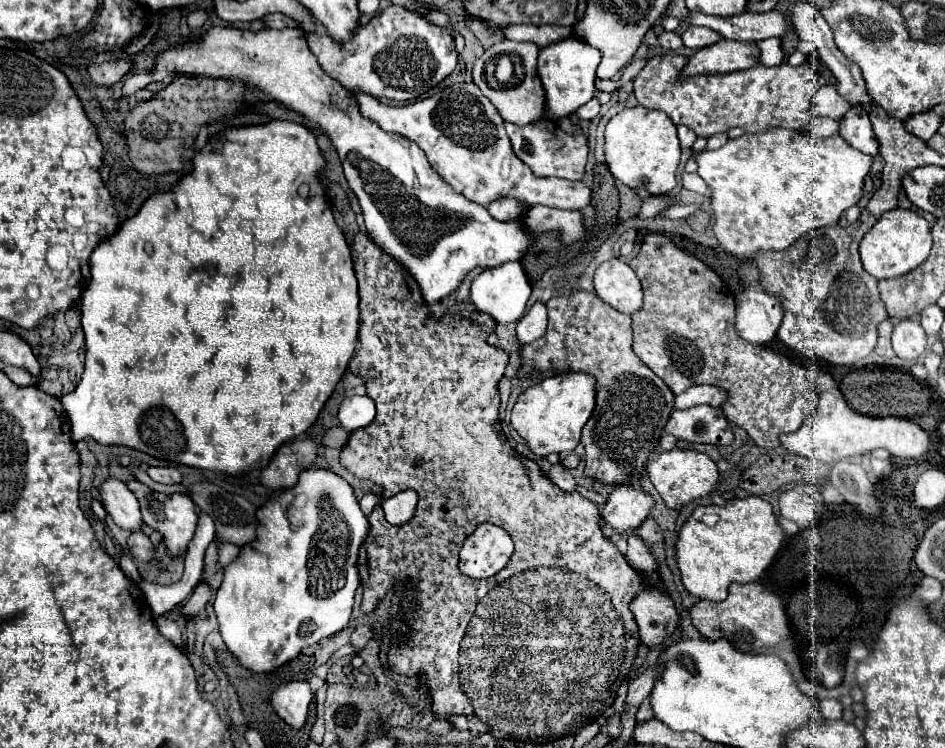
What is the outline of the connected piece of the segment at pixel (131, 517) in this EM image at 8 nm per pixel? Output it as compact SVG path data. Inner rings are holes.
M109 477L101 487L101 503L115 521L115 525L119 525L129 533L141 531L143 517L139 511L139 503L123 481Z

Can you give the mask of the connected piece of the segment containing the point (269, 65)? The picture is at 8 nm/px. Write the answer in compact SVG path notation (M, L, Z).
M213 27L201 41L173 47L159 55L149 77L137 75L127 79L123 95L129 97L147 83L161 81L171 71L237 77L317 123L339 153L347 183L361 203L371 241L409 269L429 305L451 295L471 269L497 267L523 257L529 243L525 227L519 221L503 223L493 219L485 207L471 203L445 185L445 181L433 173L421 147L407 137L383 131L375 121L363 117L353 93L321 69L317 57L309 51L305 37L297 33L297 29L263 29L251 33Z

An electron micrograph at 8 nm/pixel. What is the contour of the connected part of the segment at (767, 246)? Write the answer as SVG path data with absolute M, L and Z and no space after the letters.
M773 127L761 133L745 133L741 137L729 139L721 149L703 151L697 157L699 175L711 189L711 209L715 213L713 233L719 245L741 261L737 277L741 281L741 293L735 295L735 329L739 337L755 345L767 345L773 341L781 321L783 321L783 301L775 293L769 293L761 283L761 271L757 267L757 255L763 251L783 251L791 247L805 233L837 225L839 215L857 205L863 191L863 181L871 169L871 157L853 149L839 135L817 137L813 133Z

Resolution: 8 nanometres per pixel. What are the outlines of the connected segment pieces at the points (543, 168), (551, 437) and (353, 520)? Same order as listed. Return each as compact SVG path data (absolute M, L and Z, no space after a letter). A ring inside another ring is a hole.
M541 119L537 123L517 127L513 123L505 123L515 155L533 171L535 177L563 177L571 181L579 181L585 175L589 141L583 135L581 125L573 125L573 133L561 131L553 121Z
M565 373L543 379L519 395L511 411L513 429L527 441L537 457L549 453L571 453L579 445L581 429L595 405L595 379L585 373Z
M313 467L305 469L303 471L303 481L299 481L291 489L283 489L279 495L271 497L263 507L257 509L257 537L249 545L243 545L241 547L243 555L239 553L239 557L225 567L225 571L223 571L223 583L219 585L217 597L215 597L215 603L213 603L217 619L219 619L219 633L221 633L223 641L225 641L225 645L227 645L227 649L241 661L241 665L245 665L247 669L251 669L255 673L273 671L273 669L281 667L283 663L291 661L293 657L297 657L299 651L305 645L315 645L321 639L325 639L325 637L329 637L329 635L333 635L337 631L343 631L347 627L349 617L351 617L351 609L353 609L353 597L355 597L355 591L359 587L357 551L363 545L367 533L369 533L369 521L365 519L365 515L359 509L359 503L355 499L353 487L343 477L335 475L329 469L313 469ZM299 493L303 493L303 505L291 505Z

